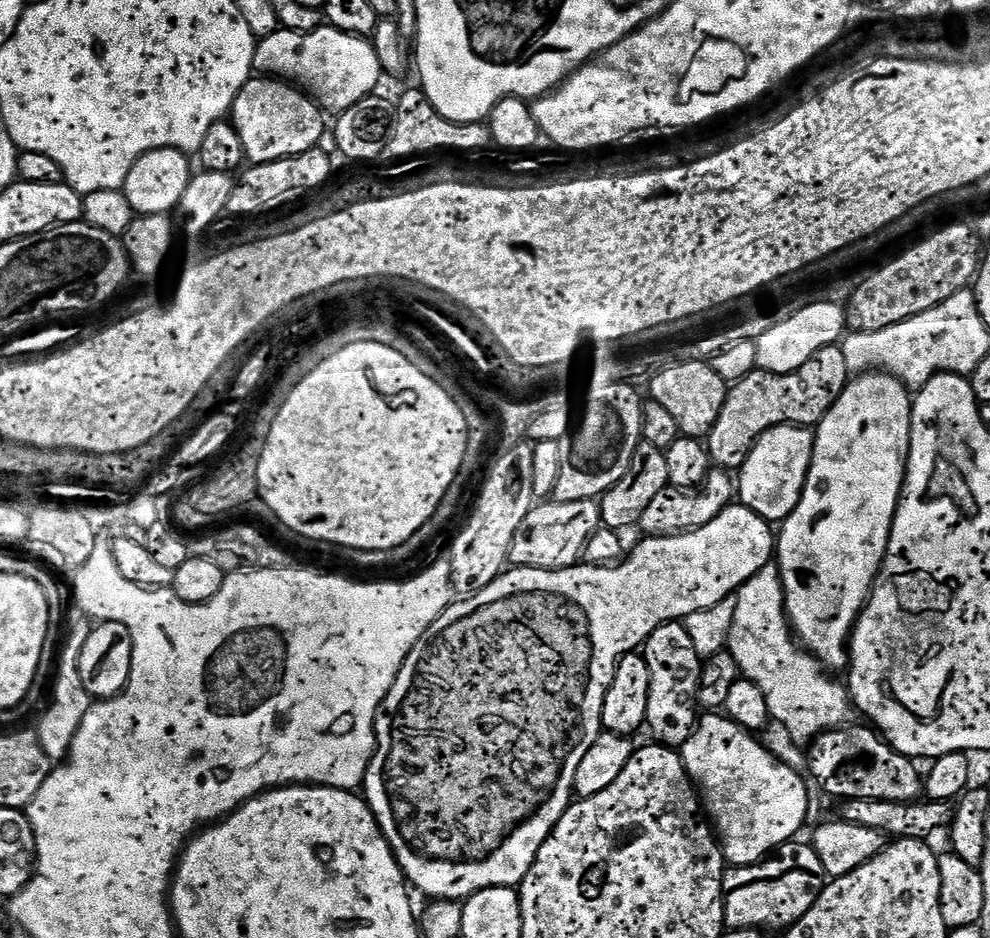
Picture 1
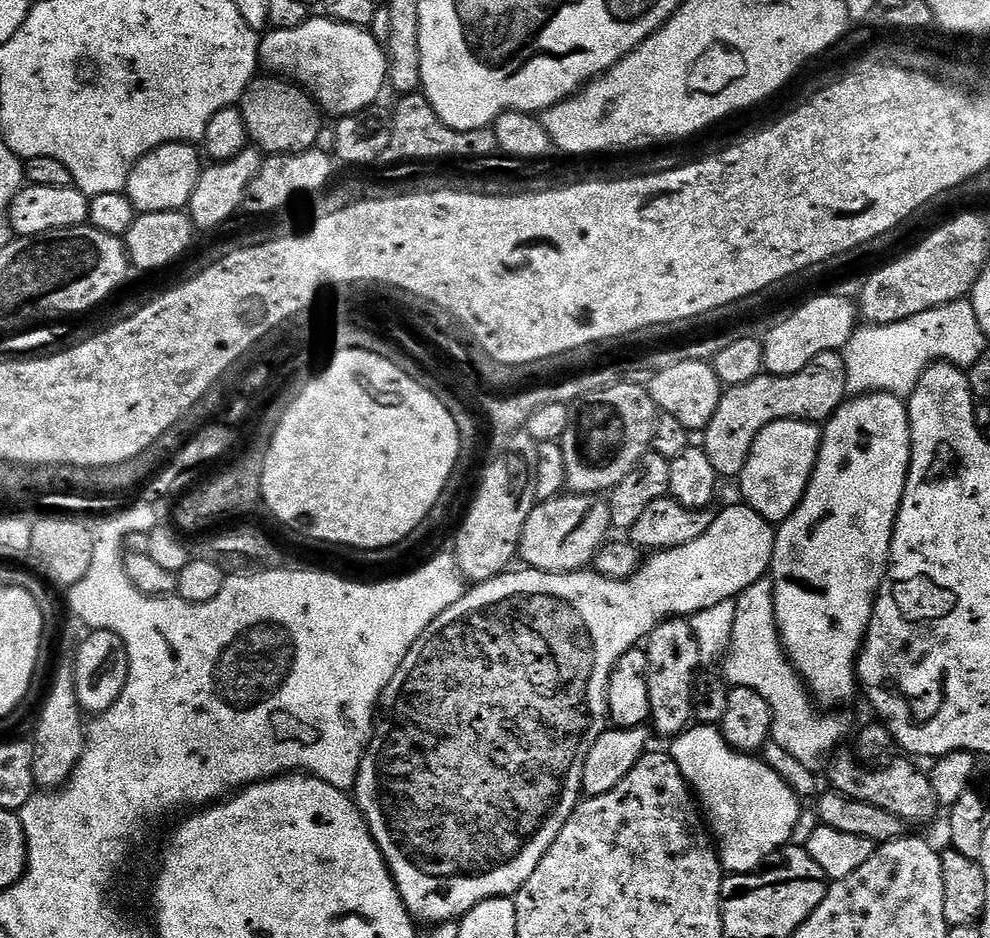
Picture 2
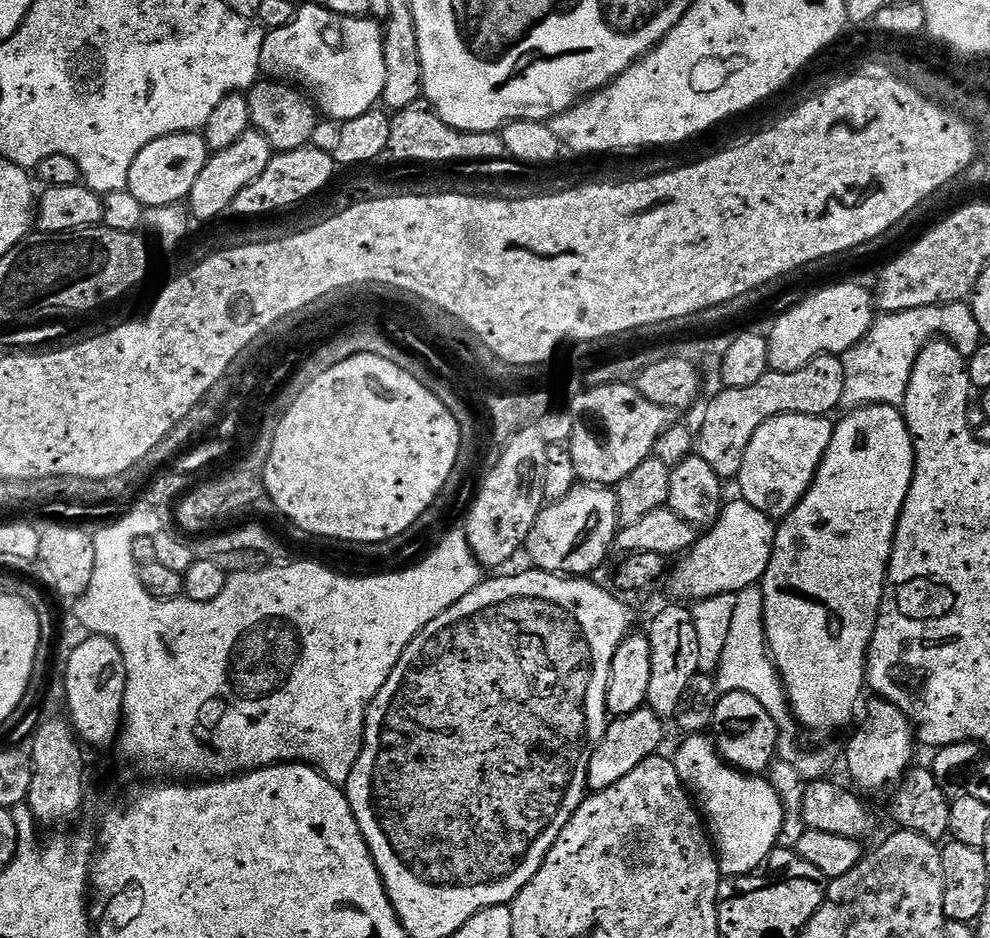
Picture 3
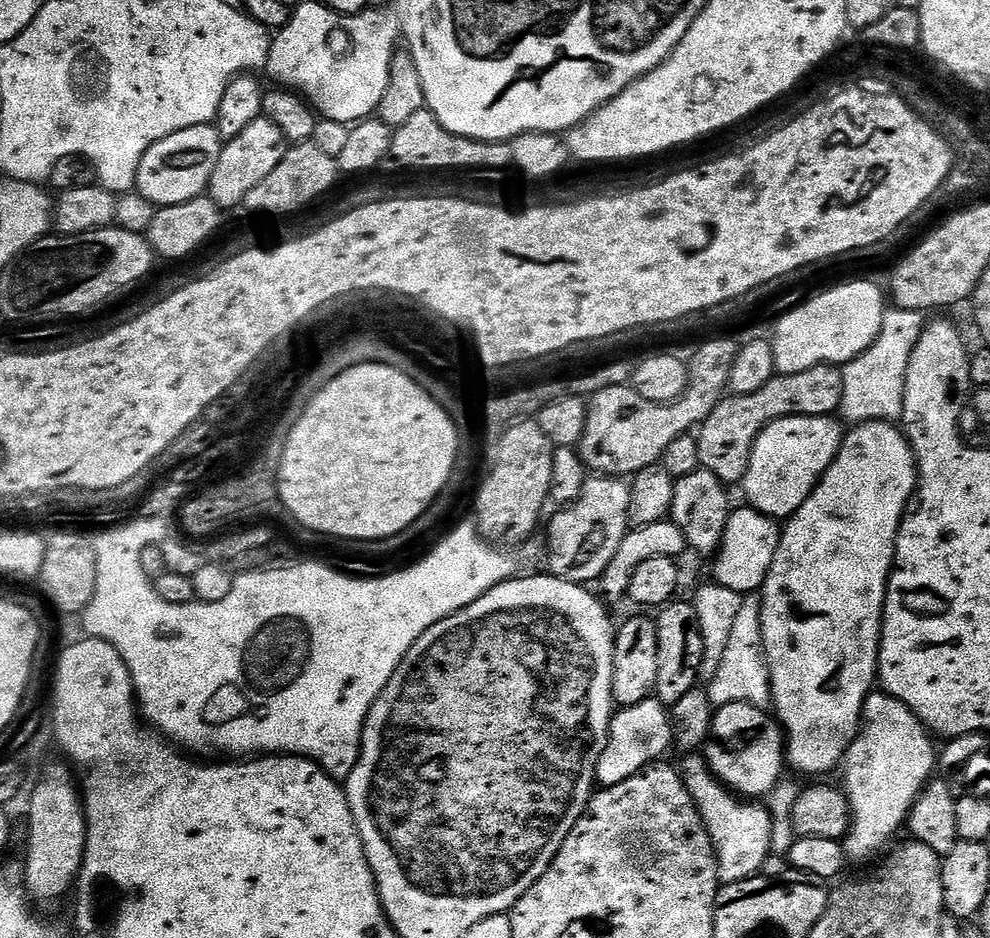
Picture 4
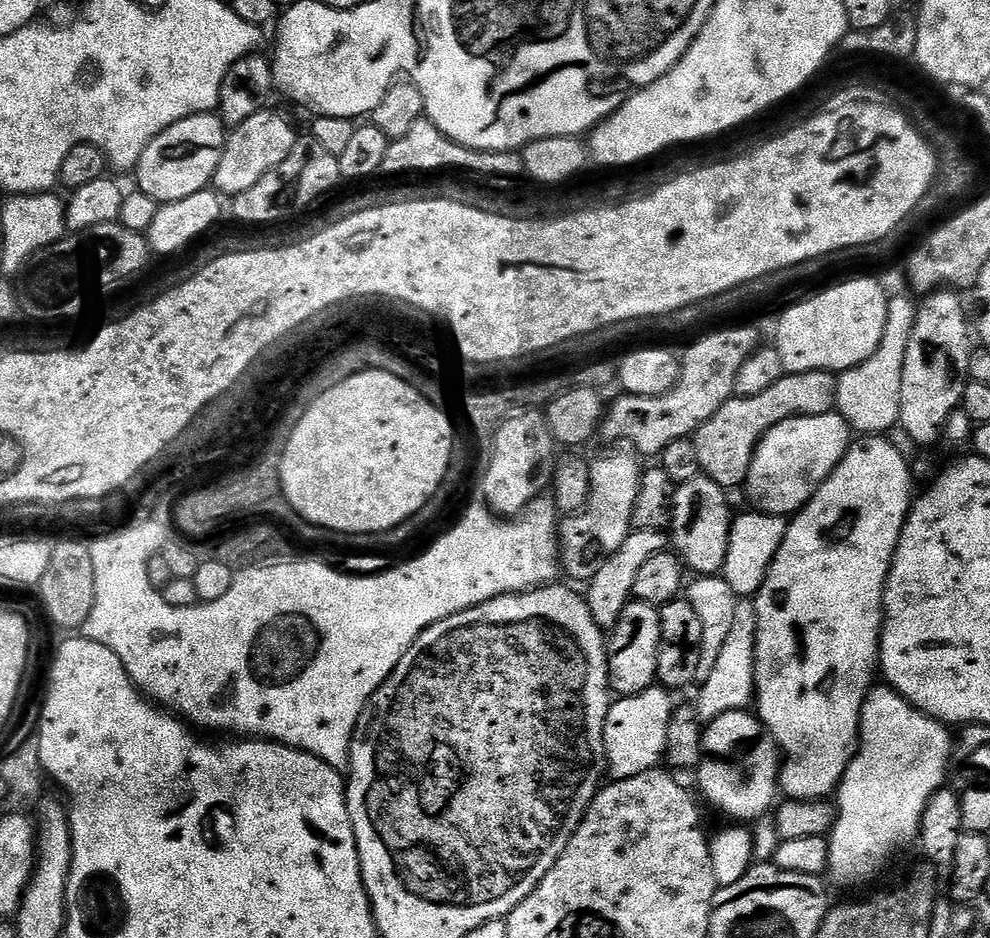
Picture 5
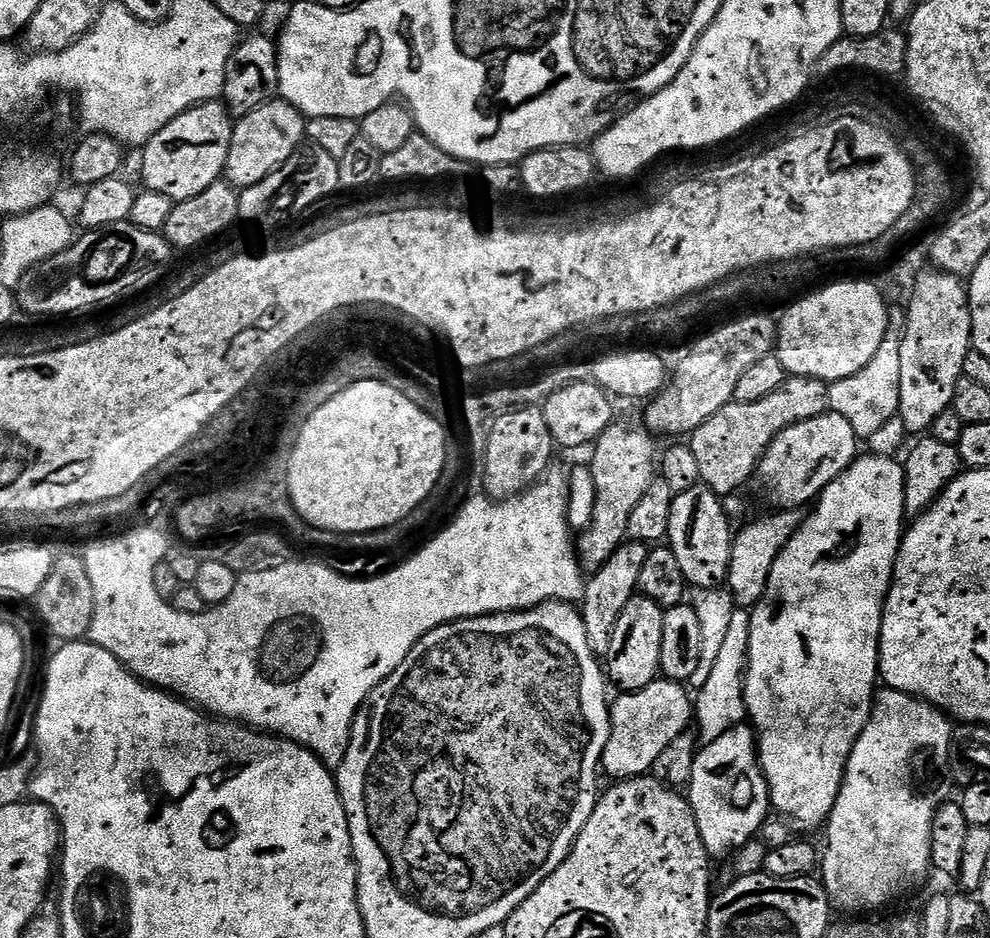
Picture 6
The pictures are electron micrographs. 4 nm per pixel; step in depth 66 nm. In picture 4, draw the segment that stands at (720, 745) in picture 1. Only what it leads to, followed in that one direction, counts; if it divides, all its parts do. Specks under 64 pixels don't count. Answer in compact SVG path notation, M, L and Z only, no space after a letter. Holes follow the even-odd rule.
M688 754L683 759L684 785L690 798L694 798L702 822L712 839L721 885L737 884L740 880L757 875L769 863L772 851L772 818L767 807L760 802L744 801L725 788L712 773L709 761L704 761L700 754Z

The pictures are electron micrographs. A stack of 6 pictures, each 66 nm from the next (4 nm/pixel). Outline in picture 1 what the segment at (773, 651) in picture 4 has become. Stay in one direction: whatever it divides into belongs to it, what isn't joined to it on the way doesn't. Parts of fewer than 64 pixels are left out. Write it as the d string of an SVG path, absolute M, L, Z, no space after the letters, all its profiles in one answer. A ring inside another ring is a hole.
M873 370L849 379L848 385L844 387L838 398L838 402L834 402L834 406L830 406L826 418L822 418L819 424L815 425L814 454L810 462L804 493L798 502L798 506L794 506L794 510L778 528L774 563L780 570L780 581L784 587L784 610L788 613L789 625L798 637L799 643L829 670L847 669L852 627L856 625L856 619L860 617L860 611L863 610L864 603L868 601L868 596L872 593L872 585L876 582L880 567L884 565L884 555L888 549L888 539L892 533L892 523L896 517L896 507L900 501L900 491L904 488L904 478L908 466L908 447L912 433L912 401L910 389L890 372Z

